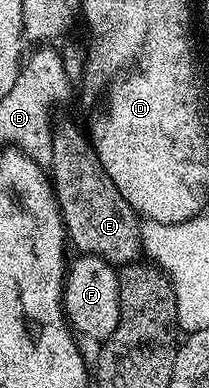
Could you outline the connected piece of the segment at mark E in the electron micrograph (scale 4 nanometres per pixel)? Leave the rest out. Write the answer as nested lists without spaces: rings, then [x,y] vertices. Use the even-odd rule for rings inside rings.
[[[56,121],[52,132],[52,162],[49,177],[59,202],[67,240],[79,254],[104,258],[110,266],[127,266],[143,254],[141,219],[135,209],[117,192],[117,184],[109,180],[109,172],[101,168],[101,160],[86,133],[71,122]]]

